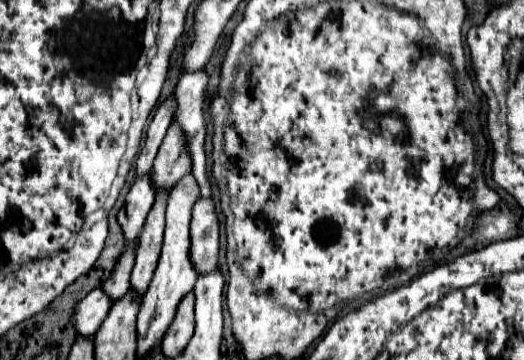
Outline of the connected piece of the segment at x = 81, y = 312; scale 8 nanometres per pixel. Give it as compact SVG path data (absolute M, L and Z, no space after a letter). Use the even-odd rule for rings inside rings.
M101 288L91 290L83 300L77 302L77 306L73 310L71 324L73 324L75 334L93 336L97 332L97 328L101 326L101 322L105 320L109 306L111 306L111 300L109 300L109 296L103 294Z

